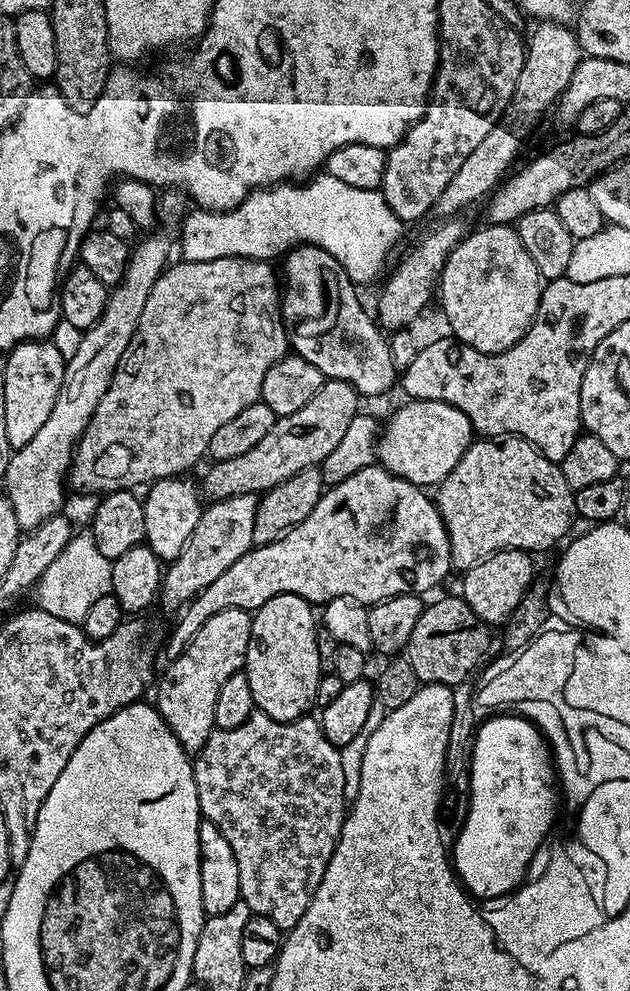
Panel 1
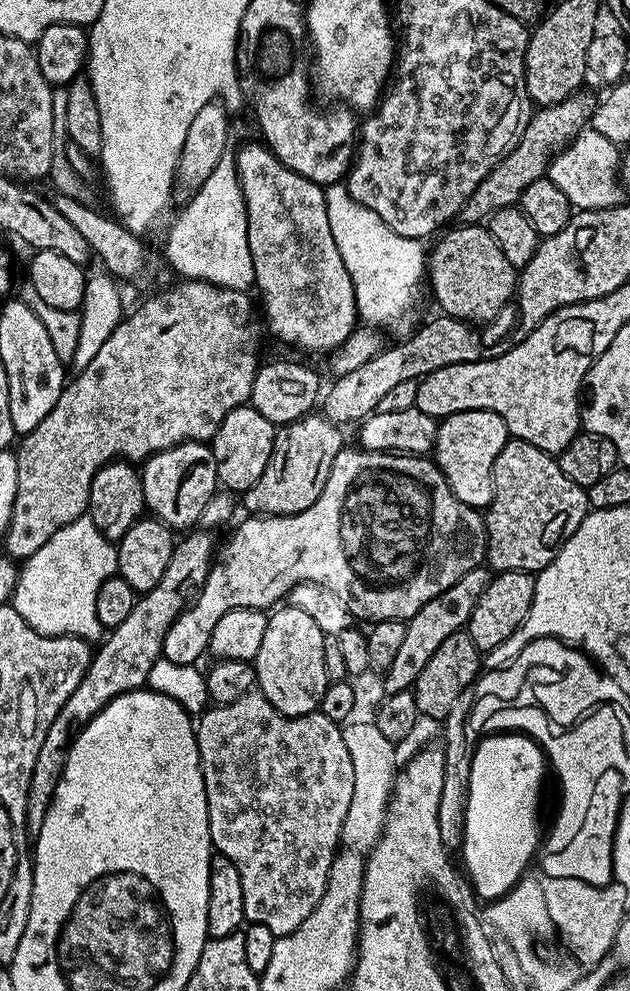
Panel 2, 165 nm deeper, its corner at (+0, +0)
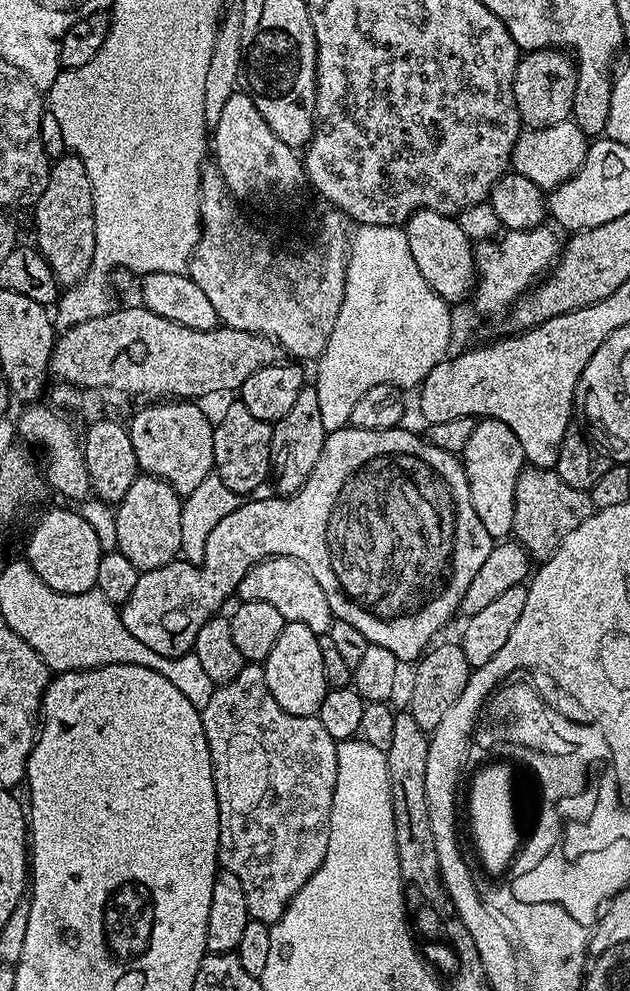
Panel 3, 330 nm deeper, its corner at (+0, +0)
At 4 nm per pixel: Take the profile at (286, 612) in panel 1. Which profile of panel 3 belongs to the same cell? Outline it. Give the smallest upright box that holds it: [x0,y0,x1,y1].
[262,622,328,716]

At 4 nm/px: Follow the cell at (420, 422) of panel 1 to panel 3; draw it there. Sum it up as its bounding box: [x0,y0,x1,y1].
[462,418,526,542]

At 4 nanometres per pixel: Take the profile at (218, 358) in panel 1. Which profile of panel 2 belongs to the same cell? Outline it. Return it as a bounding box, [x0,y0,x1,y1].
[2,278,258,560]

